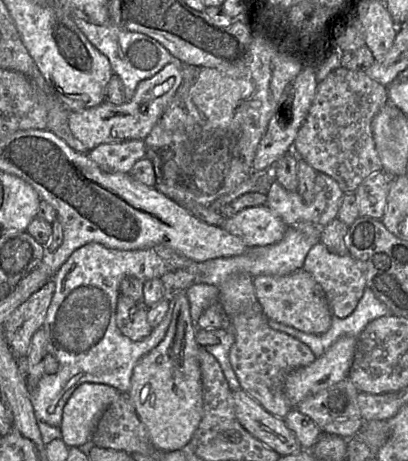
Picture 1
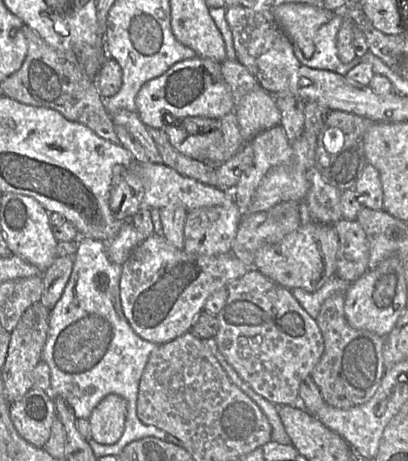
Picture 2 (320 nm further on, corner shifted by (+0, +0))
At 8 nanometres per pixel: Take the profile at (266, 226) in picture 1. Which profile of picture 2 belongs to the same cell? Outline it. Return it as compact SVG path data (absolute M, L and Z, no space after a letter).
M134 162L131 166L118 164L113 168L109 206L113 216L119 220L130 220L142 209L162 209L168 205L179 205L192 211L230 204L233 200L233 192L194 180L162 163Z

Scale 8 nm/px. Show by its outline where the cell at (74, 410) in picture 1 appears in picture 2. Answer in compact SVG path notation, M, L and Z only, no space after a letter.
M108 394L93 409L88 418L93 440L113 445L122 436L127 417L127 402L118 394Z

